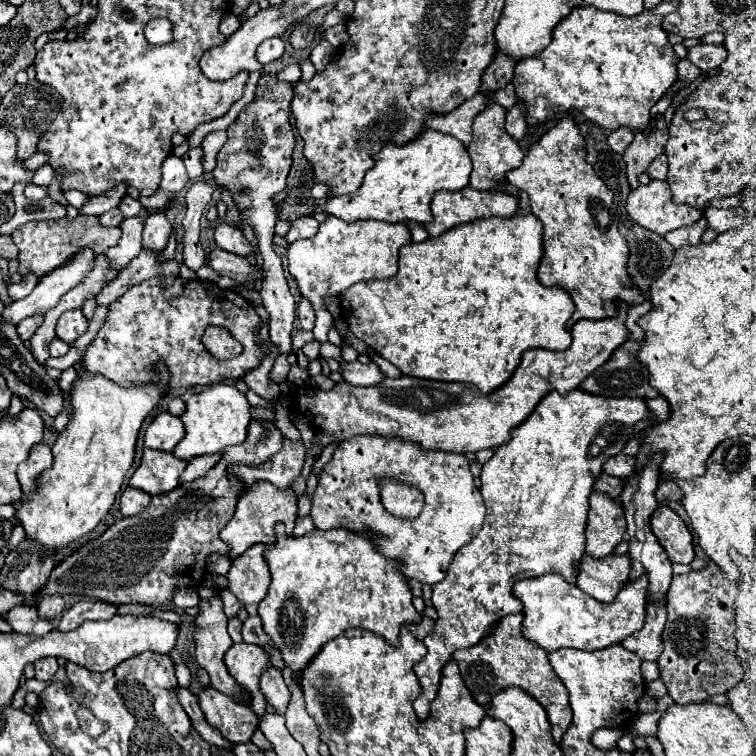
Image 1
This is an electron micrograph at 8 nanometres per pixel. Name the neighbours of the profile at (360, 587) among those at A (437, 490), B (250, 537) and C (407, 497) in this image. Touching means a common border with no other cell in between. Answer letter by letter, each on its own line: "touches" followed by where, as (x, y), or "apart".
A: touches (376, 544)
B: touches (284, 528)
C: apart

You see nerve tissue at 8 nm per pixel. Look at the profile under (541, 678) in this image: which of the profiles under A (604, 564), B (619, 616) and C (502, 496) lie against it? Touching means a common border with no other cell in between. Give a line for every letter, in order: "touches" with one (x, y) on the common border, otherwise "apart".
A: apart
B: touches (529, 639)
C: touches (488, 630)

